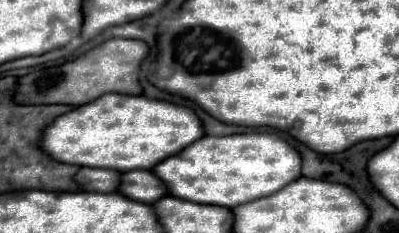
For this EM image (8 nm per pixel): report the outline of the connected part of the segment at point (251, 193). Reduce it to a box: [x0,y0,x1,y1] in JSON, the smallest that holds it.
[153,134,301,208]

